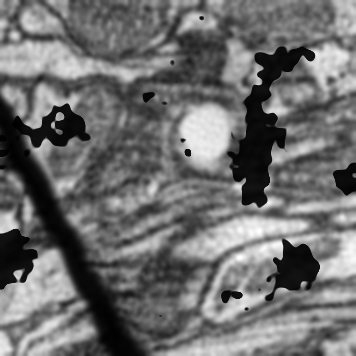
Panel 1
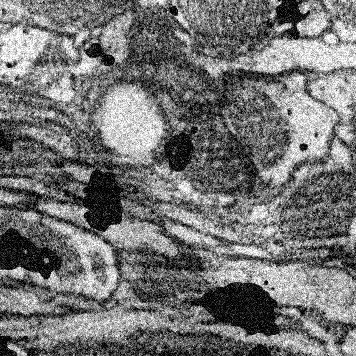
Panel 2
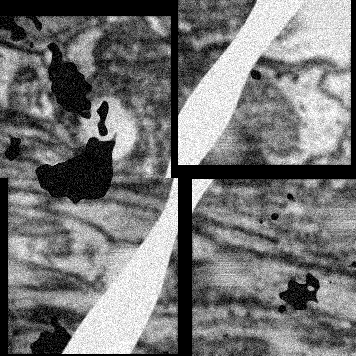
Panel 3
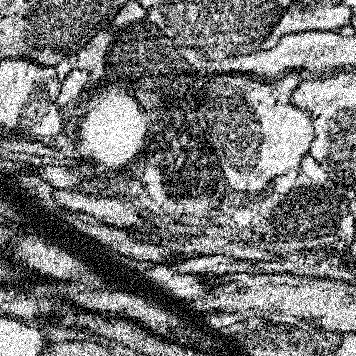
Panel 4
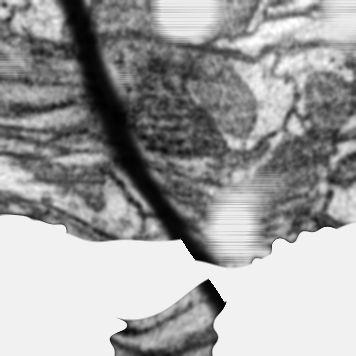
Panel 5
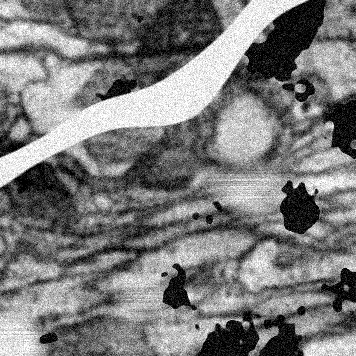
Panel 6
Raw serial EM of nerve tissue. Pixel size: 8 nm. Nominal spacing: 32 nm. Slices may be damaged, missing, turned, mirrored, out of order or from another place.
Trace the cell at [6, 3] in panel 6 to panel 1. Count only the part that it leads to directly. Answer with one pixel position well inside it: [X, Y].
[34, 18]

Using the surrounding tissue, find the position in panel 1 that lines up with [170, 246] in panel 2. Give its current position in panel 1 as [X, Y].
[147, 267]

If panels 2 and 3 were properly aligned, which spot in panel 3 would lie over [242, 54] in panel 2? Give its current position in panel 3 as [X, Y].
[231, 28]

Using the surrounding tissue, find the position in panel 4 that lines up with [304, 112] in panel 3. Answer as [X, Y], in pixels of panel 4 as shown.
[271, 128]

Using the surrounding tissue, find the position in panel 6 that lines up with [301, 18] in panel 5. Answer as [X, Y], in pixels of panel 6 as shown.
[15, 26]

